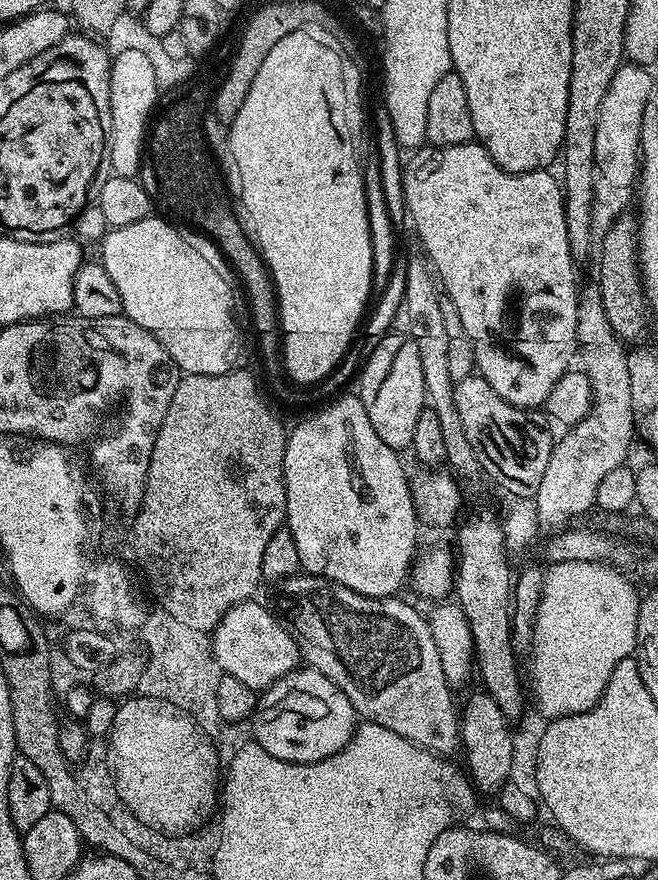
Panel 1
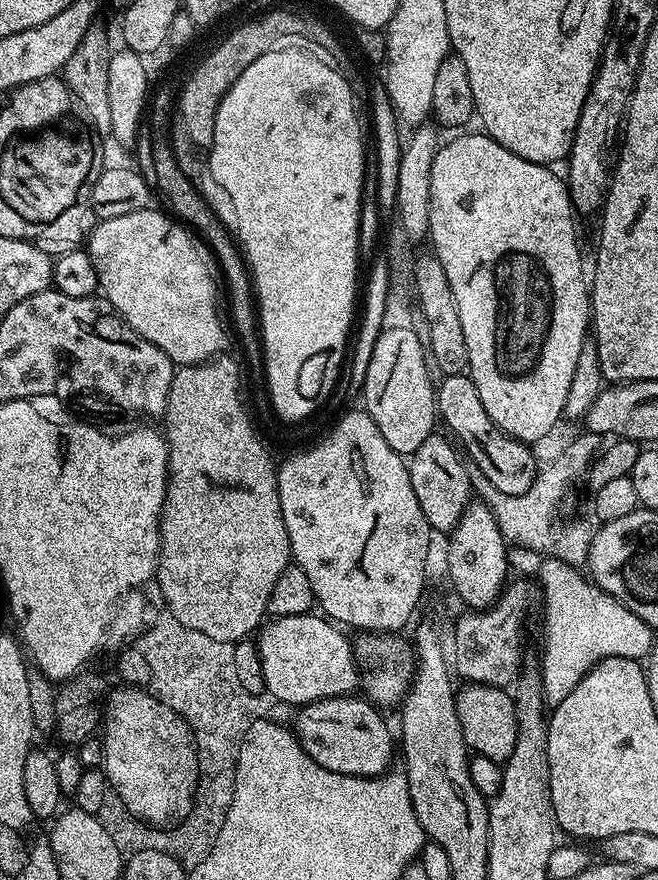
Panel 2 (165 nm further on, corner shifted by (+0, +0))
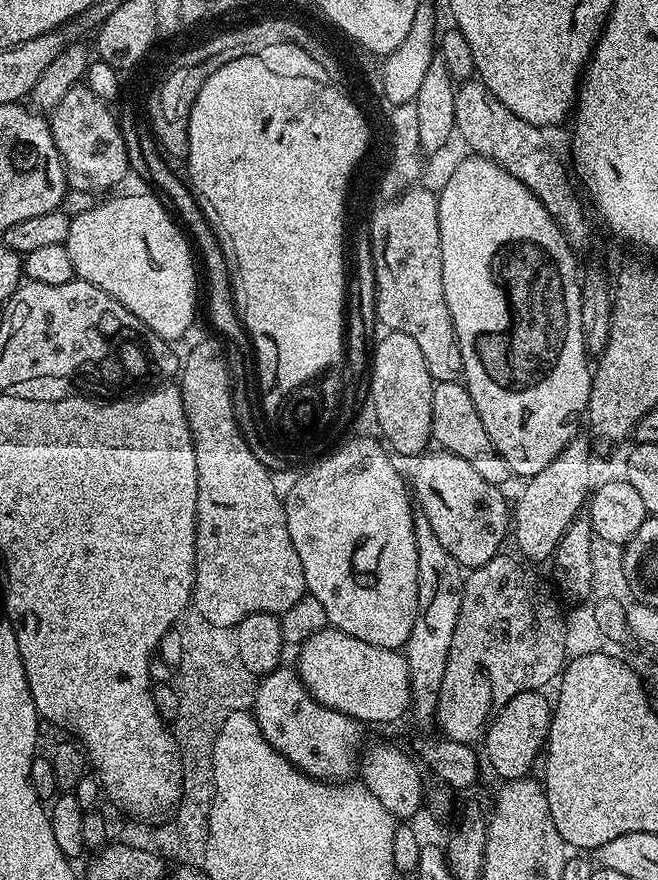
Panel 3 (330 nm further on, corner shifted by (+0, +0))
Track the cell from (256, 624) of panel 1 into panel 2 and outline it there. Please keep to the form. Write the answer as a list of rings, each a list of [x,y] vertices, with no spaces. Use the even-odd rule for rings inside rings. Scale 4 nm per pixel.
[[[320,614],[275,618],[265,623],[259,633],[261,636],[260,640],[258,639],[258,647],[262,658],[262,678],[267,695],[277,696],[284,704],[303,706],[313,704],[316,700],[355,693],[360,688],[360,670],[356,663],[354,644],[339,631],[343,632],[333,621]]]

